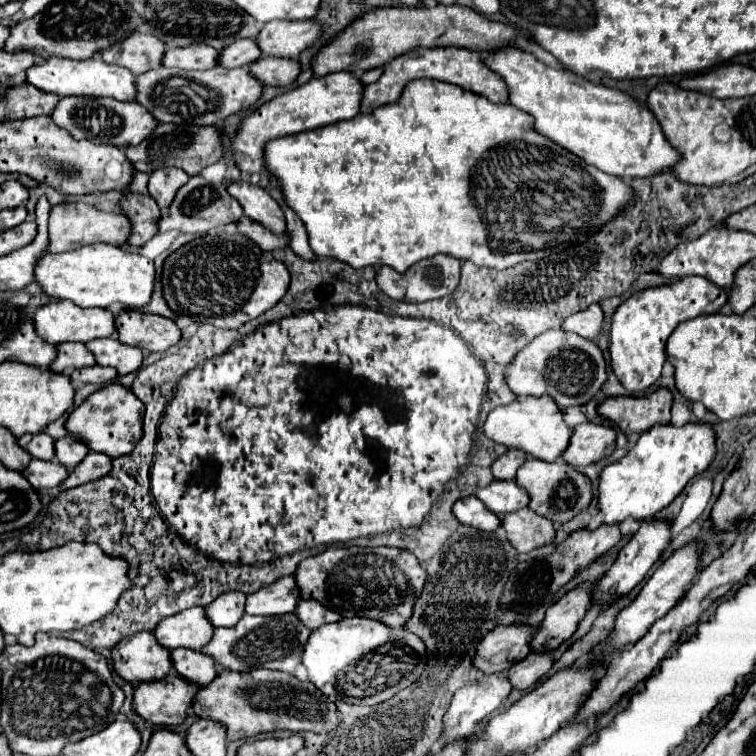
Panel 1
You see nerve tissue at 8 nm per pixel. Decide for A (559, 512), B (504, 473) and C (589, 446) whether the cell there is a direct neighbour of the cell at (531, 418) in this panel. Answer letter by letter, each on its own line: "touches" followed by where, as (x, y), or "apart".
A: touches (542, 460)
B: touches (519, 449)
C: touches (567, 445)

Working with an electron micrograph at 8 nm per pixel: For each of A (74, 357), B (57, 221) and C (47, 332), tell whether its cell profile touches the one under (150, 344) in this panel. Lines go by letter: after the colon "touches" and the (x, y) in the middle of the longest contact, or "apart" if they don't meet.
A: apart
B: apart
C: touches (114, 326)

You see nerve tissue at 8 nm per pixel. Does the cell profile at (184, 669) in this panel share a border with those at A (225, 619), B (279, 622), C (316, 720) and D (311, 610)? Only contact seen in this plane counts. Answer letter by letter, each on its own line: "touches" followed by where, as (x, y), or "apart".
A: apart
B: touches (210, 657)
C: touches (210, 680)
D: apart

